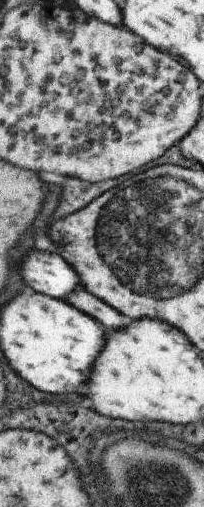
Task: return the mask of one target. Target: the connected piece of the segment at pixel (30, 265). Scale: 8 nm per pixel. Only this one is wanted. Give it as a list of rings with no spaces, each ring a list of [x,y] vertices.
[[[38,250],[28,252],[28,256],[22,260],[20,278],[34,292],[56,300],[64,298],[64,294],[76,286],[76,274],[60,256]]]

